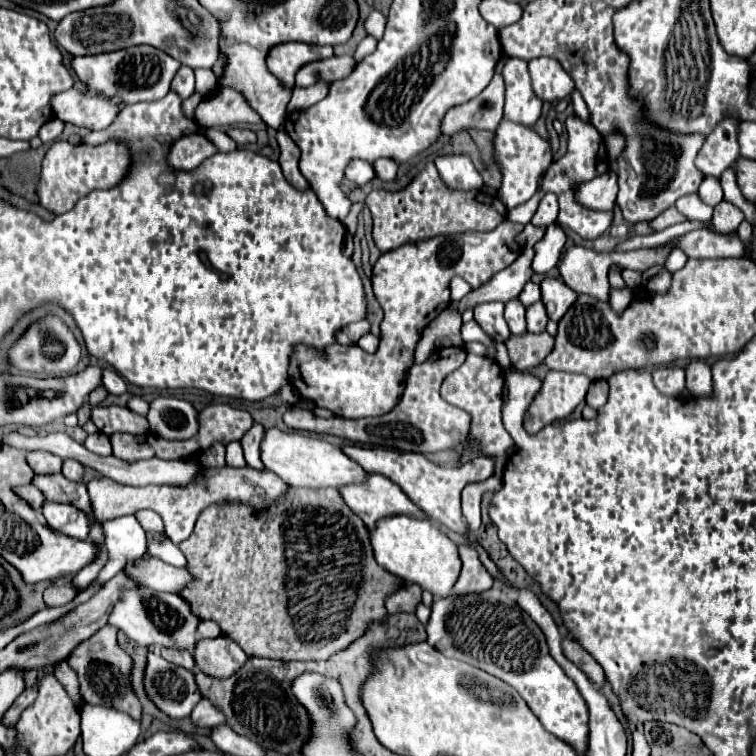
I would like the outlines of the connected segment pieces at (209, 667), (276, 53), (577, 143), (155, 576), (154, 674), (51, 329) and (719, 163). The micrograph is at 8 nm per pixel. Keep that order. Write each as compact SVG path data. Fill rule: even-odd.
M227 635L217 639L199 639L195 645L197 669L217 679L231 677L237 669L241 669L241 665L247 663L247 659L245 651L241 651L241 647Z
M279 43L267 55L267 69L271 75L295 75L305 63L331 55L333 47L319 47L307 43Z
M577 115L567 117L565 129L567 129L567 135L569 135L569 151L567 151L565 157L557 159L557 161L545 171L543 187L531 197L533 207L529 209L529 215L535 213L537 203L541 201L541 197L543 197L545 193L555 193L555 195L559 197L559 223L565 225L565 227L569 227L569 229L573 229L575 233L581 235L581 229L577 229L577 223L569 223L569 219L573 219L573 217L577 219L577 217L581 215L581 207L579 207L579 205L575 203L575 199L573 199L573 187L575 187L575 183L579 183L579 181L589 181L589 179L597 177L599 173L603 173L603 171L607 169L605 165L599 163L599 155L607 155L607 151L605 151L605 143L603 143L603 137L599 135L599 131L597 131L593 125L583 123Z
M137 559L135 563L127 565L127 571L133 575L135 581L139 581L145 587L151 587L155 591L165 591L173 595L181 595L181 591L193 583L193 577L179 567L167 565L161 559Z
M153 649L147 655L145 689L153 703L169 717L189 717L197 705L197 695L201 695L191 671L165 661Z
M45 317L43 321L29 327L23 339L9 351L9 361L15 369L29 375L69 375L79 363L81 349L75 341L73 333L65 327L65 323L57 317Z
M725 113L721 123L707 135L695 163L703 171L703 175L719 177L727 167L731 167L739 159L739 143L737 143L739 119L731 113Z

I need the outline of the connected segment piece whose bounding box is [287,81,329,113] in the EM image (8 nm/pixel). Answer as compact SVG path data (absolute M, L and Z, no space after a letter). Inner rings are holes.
M321 81L315 83L315 85L311 85L311 87L295 87L290 102L287 105L287 113L303 111L305 107L311 107L313 103L325 99L327 91L329 91L329 85L325 85Z

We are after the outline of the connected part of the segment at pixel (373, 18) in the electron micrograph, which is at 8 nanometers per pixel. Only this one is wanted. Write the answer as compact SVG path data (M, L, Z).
M371 11L369 19L367 19L367 23L365 23L365 29L367 29L367 33L369 33L369 35L377 37L377 40L379 41L383 37L386 23L386 16L379 14L379 11Z

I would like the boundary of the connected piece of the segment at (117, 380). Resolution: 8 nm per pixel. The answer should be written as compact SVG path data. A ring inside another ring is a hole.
M111 369L103 371L103 387L111 395L123 395L125 393L125 381L123 381L123 377L119 373L111 371Z

